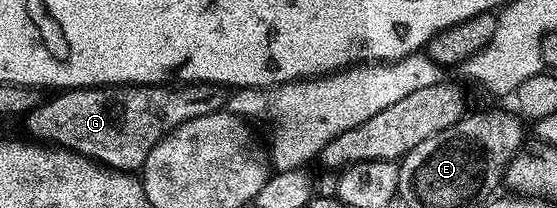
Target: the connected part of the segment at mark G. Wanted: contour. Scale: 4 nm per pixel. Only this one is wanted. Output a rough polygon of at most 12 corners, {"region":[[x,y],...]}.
{"region":[[220,84],[71,88],[32,139],[136,173],[171,130],[222,111]]}

